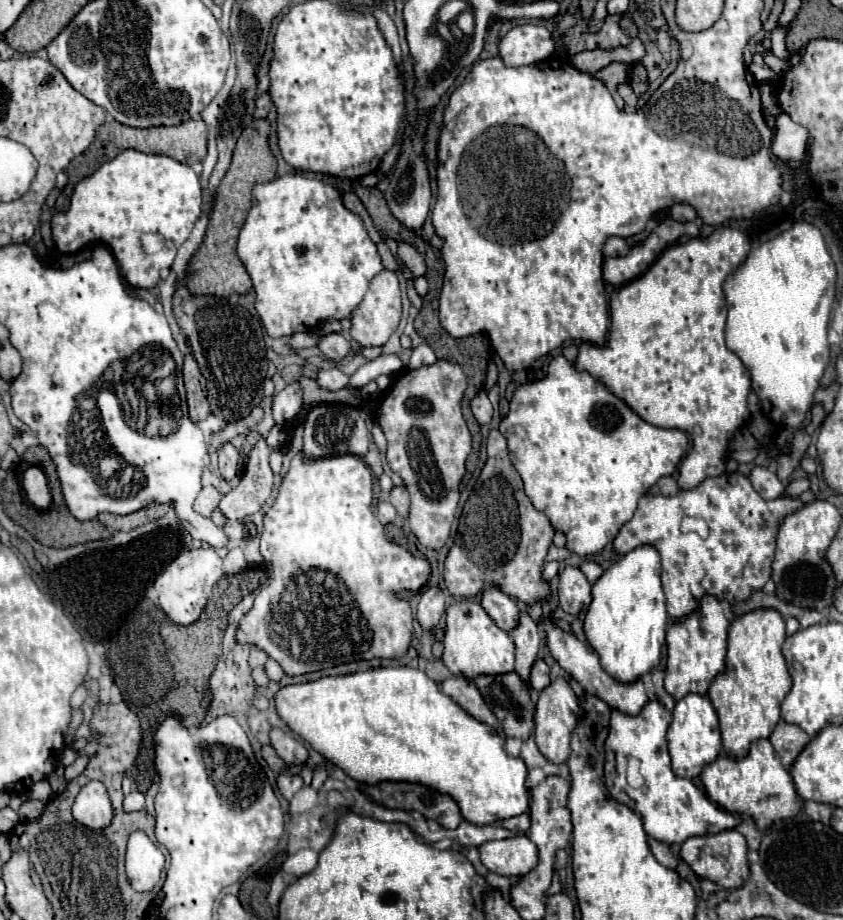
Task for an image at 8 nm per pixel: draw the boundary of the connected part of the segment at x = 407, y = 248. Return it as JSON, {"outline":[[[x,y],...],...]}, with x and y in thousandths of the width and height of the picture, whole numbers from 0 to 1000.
{"outline":[[[473,263],[471,274],[473,274],[473,280],[478,283],[478,287],[490,296],[492,302],[504,300],[504,296],[507,296],[507,291],[504,291],[504,283],[502,283],[502,278],[499,278],[488,265]]]}

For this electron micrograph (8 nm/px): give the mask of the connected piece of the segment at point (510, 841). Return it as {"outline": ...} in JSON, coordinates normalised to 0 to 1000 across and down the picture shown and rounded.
{"outline":[[[623,907],[575,915],[568,928],[573,941],[594,952],[623,952],[637,941],[637,920]]]}

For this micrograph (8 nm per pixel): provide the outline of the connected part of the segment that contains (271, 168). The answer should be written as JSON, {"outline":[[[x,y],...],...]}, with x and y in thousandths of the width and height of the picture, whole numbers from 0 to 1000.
{"outline":[[[300,130],[298,137],[293,137],[281,152],[274,180],[257,204],[257,213],[255,213],[253,230],[248,235],[243,261],[236,267],[236,272],[229,276],[229,280],[224,283],[224,289],[222,289],[222,313],[231,322],[293,320],[300,313],[291,289],[286,287],[286,283],[279,276],[279,267],[281,267],[284,250],[293,237],[295,226],[298,226],[300,202],[307,198],[321,198],[326,193],[329,176],[319,165],[317,148],[319,148],[319,133]]]}

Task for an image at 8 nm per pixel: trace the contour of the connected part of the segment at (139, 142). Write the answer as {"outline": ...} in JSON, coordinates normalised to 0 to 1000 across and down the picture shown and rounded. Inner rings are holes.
{"outline":[[[222,130],[217,135],[210,135],[210,137],[186,137],[186,139],[155,139],[155,137],[146,137],[141,133],[127,133],[127,135],[120,135],[115,139],[115,148],[113,148],[113,154],[96,167],[91,170],[82,183],[79,183],[79,189],[82,189],[82,200],[75,204],[72,213],[68,215],[68,230],[79,230],[82,226],[82,217],[84,217],[84,211],[91,202],[91,198],[96,198],[98,193],[108,191],[120,178],[134,174],[141,165],[151,163],[151,161],[158,161],[158,163],[165,163],[165,165],[172,165],[172,167],[196,167],[196,170],[203,170],[208,172],[210,176],[217,176],[217,178],[229,178],[234,174],[241,174],[243,167],[246,167],[246,141],[243,141],[243,133],[241,130]]]}

